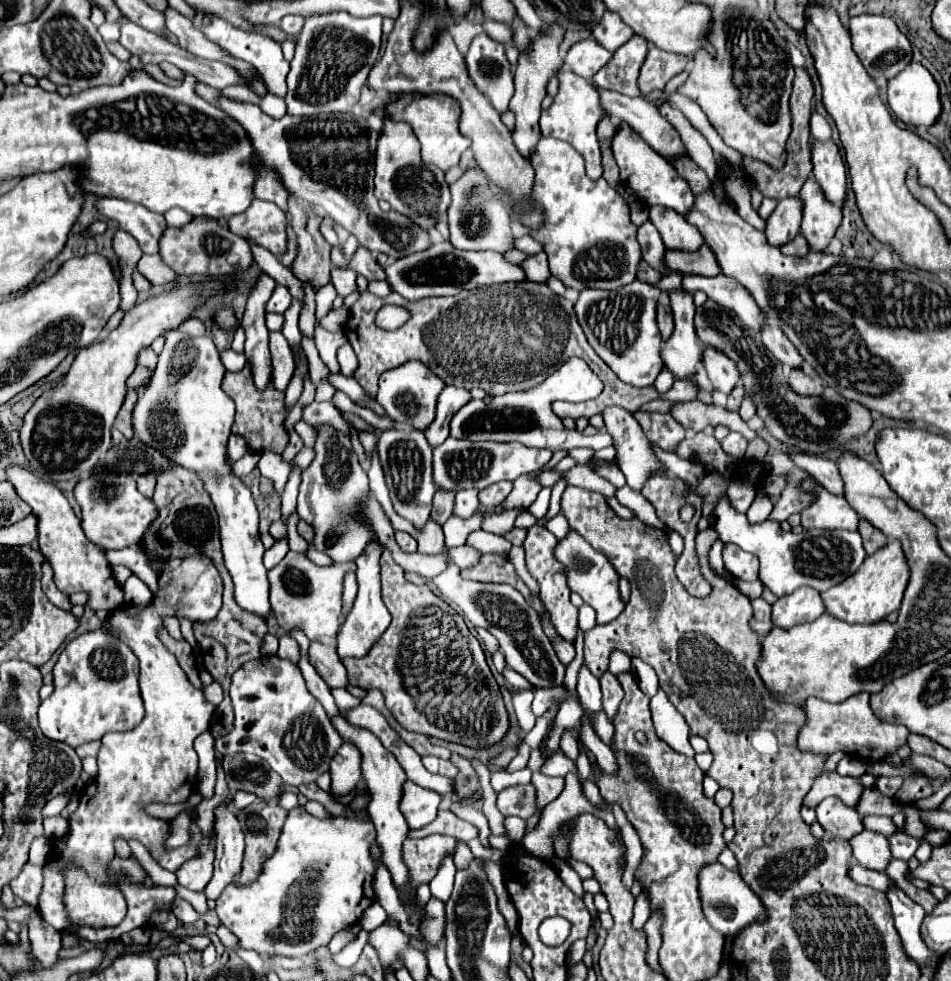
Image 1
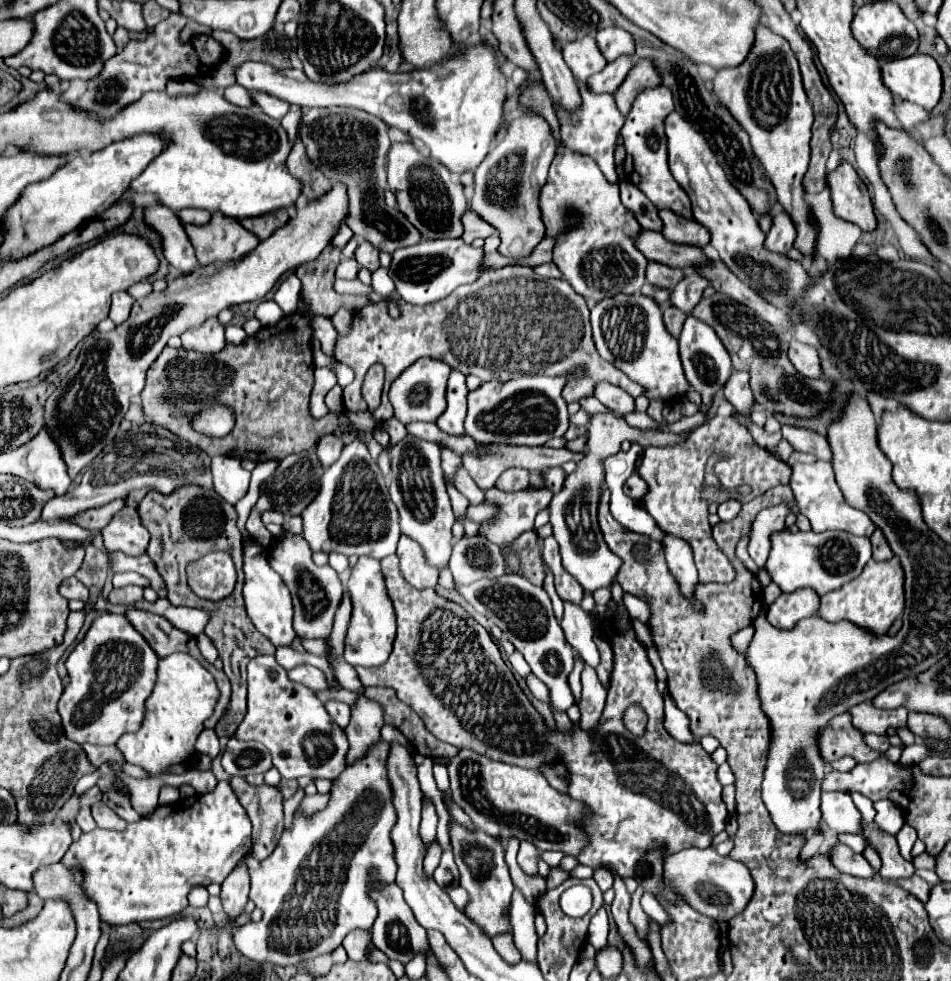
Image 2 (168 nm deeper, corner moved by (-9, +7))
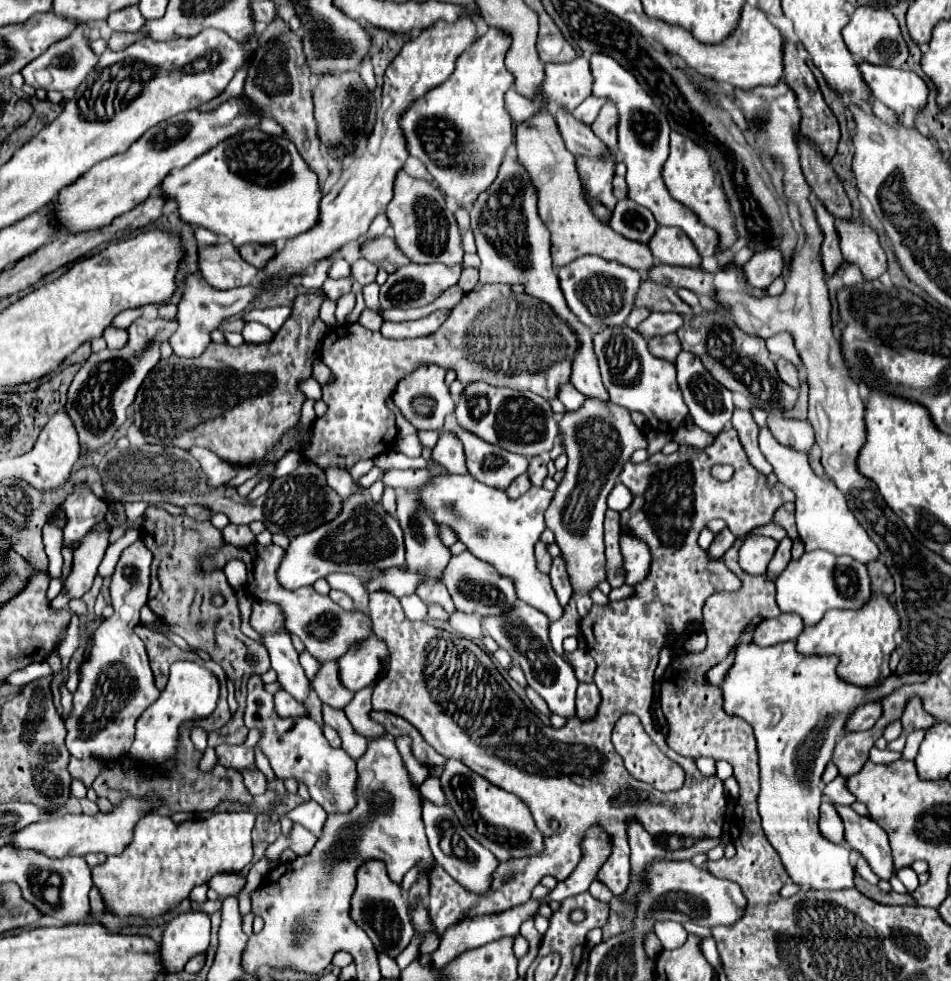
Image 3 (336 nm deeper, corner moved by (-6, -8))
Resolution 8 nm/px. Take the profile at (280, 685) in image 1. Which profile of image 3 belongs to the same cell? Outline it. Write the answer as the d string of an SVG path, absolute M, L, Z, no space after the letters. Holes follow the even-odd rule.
M252 675L248 679L248 701L246 701L246 711L244 711L244 723L248 729L258 729L260 731L260 741L258 747L260 751L266 755L266 759L270 761L270 767L276 775L276 779L286 781L286 779L296 779L298 783L304 783L310 791L310 797L320 803L326 813L346 813L356 805L356 797L354 797L354 785L356 785L356 761L340 747L334 749L324 733L322 727L310 719L310 717L280 717L276 713L274 707L274 695L270 695L264 689L264 681L260 675Z

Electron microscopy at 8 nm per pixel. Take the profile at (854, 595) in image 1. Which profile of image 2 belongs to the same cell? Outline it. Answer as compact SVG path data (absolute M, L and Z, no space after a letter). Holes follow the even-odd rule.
M871 560L867 568L863 570L863 576L851 580L851 584L843 584L843 588L837 588L829 592L827 596L821 596L821 608L817 612L819 618L827 622L839 622L849 620L859 628L869 630L873 636L883 636L891 628L891 624L903 614L905 598L903 598L903 568L899 560L887 560L877 562Z

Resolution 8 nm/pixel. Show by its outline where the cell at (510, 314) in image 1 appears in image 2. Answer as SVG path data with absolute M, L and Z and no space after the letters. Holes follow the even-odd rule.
M503 266L497 270L485 270L473 284L459 286L451 296L427 304L427 306L413 306L413 304L403 304L403 316L393 320L387 314L387 304L377 302L377 304L367 304L361 308L353 322L351 330L347 334L337 336L335 344L335 360L347 364L355 372L353 384L343 388L343 406L349 412L357 410L367 410L367 402L361 396L361 384L365 378L365 372L373 364L381 364L385 368L385 388L383 388L383 400L377 410L373 410L373 418L377 422L385 422L393 416L391 402L387 398L391 382L407 370L415 360L429 356L437 360L445 360L453 350L453 368L459 368L463 374L475 374L487 380L513 380L517 376L531 376L531 374L547 374L547 376L561 376L575 366L583 366L585 376L583 380L569 380L567 382L567 402L579 402L583 396L593 396L593 388L599 380L607 380L611 384L619 384L625 392L629 392L633 398L643 394L643 388L623 376L613 364L607 364L597 352L595 344L591 340L591 324L589 324L589 308L565 280L551 280L551 278L541 278L537 276L529 266Z

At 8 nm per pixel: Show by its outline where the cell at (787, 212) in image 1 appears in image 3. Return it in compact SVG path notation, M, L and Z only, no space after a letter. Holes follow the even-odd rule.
M758 251L746 265L744 275L748 283L752 283L758 289L768 287L778 275L784 271L784 255L780 251Z

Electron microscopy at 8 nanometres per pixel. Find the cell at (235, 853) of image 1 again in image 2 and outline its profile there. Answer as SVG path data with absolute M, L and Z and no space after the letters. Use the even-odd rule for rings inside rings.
M239 862L237 868L231 872L231 876L227 876L227 880L221 884L221 902L229 920L235 920L237 916L243 914L247 894L249 894L249 876L247 868L243 868L243 862Z

